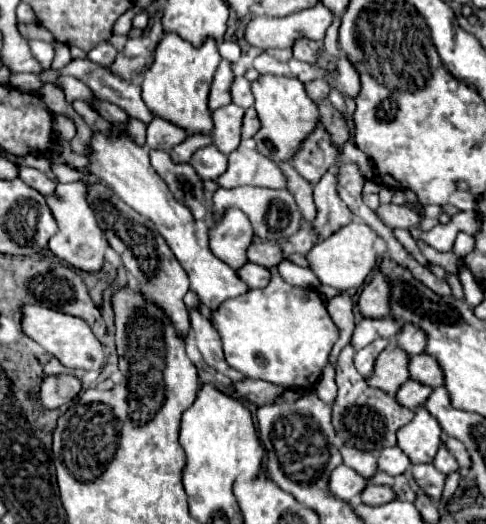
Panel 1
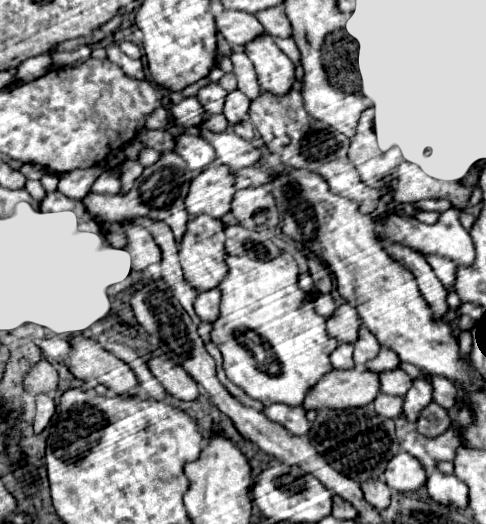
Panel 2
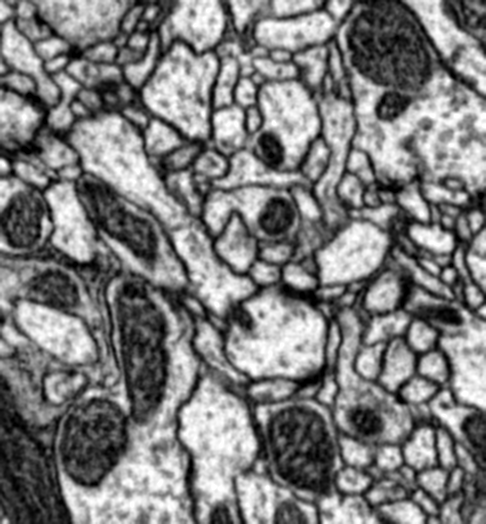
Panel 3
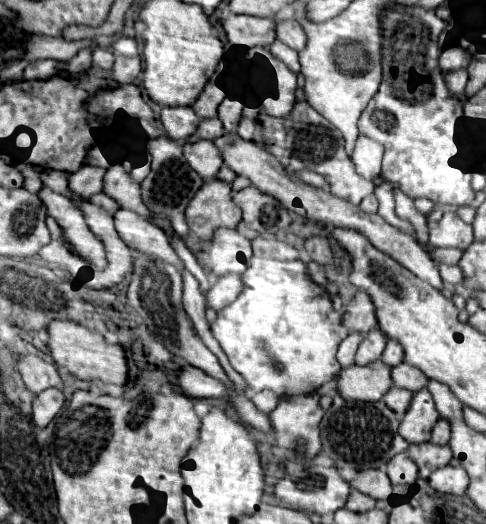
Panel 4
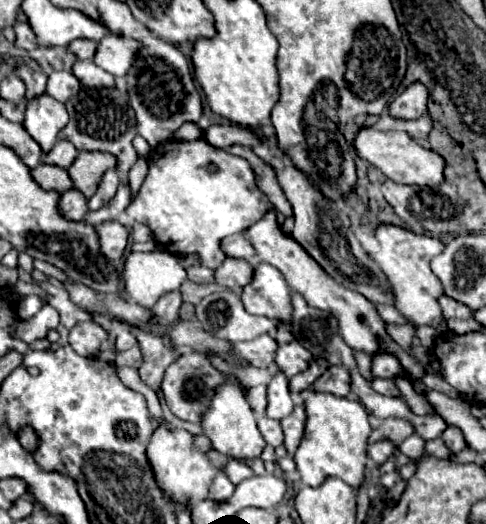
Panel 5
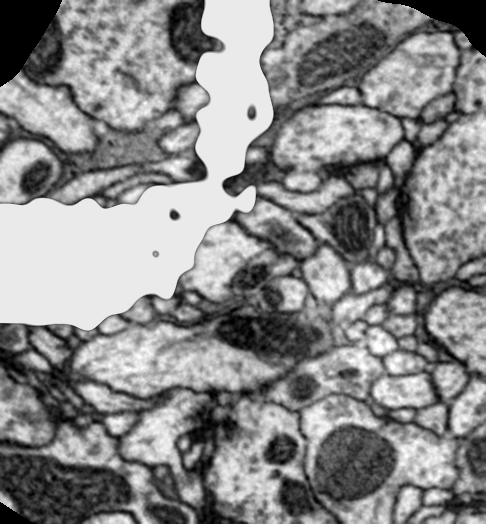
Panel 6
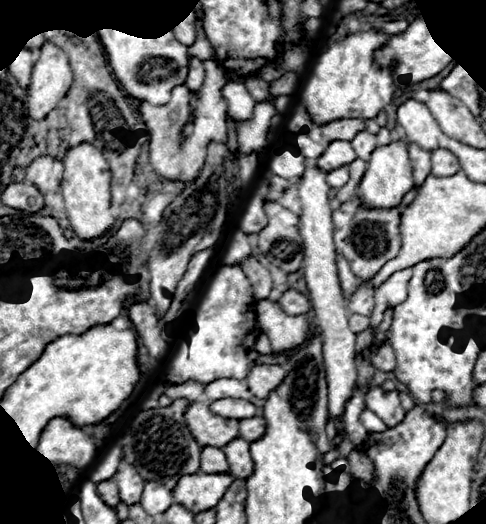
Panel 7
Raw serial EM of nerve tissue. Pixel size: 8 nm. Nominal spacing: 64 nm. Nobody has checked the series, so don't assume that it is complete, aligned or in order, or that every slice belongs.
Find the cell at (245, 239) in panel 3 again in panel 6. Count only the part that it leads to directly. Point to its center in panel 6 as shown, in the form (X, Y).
(328, 279)

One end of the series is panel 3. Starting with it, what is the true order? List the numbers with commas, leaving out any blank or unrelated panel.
3, 1, 5, 7, 4, 2, 6

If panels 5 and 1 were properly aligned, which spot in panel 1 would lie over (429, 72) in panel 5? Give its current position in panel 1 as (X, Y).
(31, 423)

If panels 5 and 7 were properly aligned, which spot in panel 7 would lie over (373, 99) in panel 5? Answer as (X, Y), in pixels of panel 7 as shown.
(46, 231)

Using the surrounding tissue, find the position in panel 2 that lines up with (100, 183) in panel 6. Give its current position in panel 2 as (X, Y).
(253, 425)

